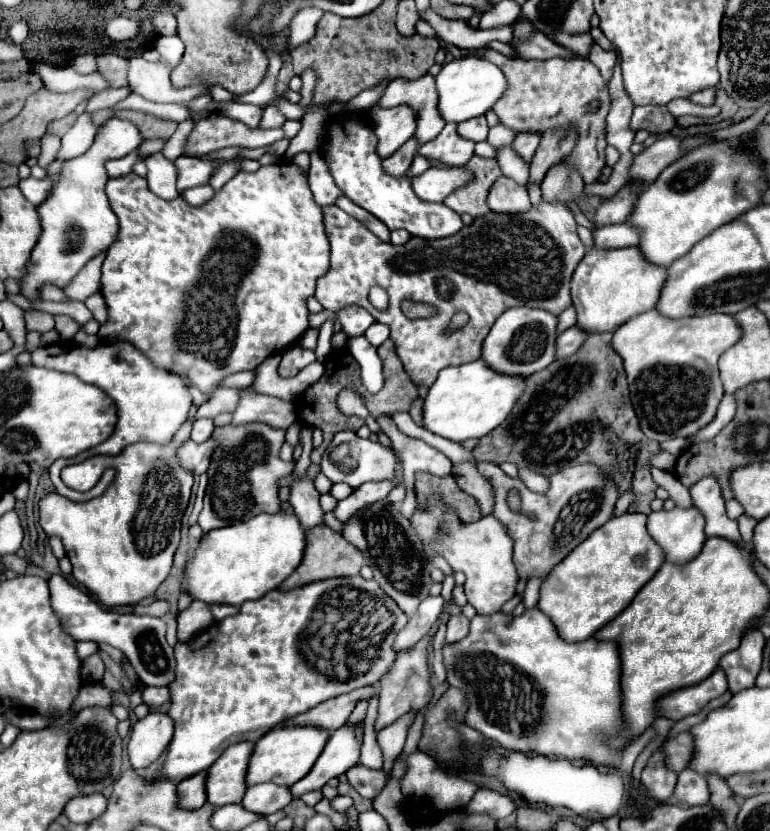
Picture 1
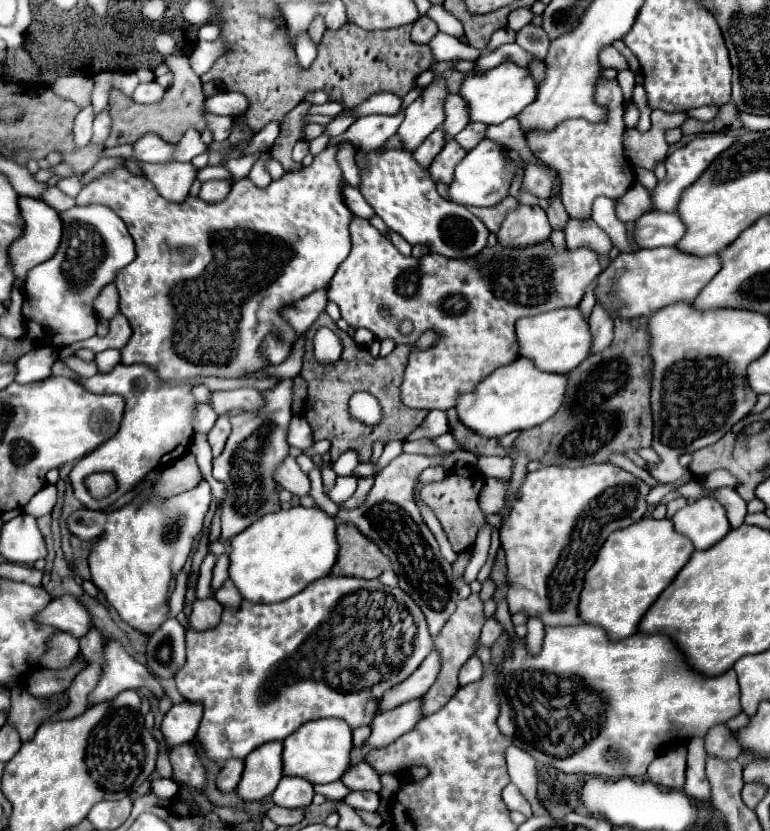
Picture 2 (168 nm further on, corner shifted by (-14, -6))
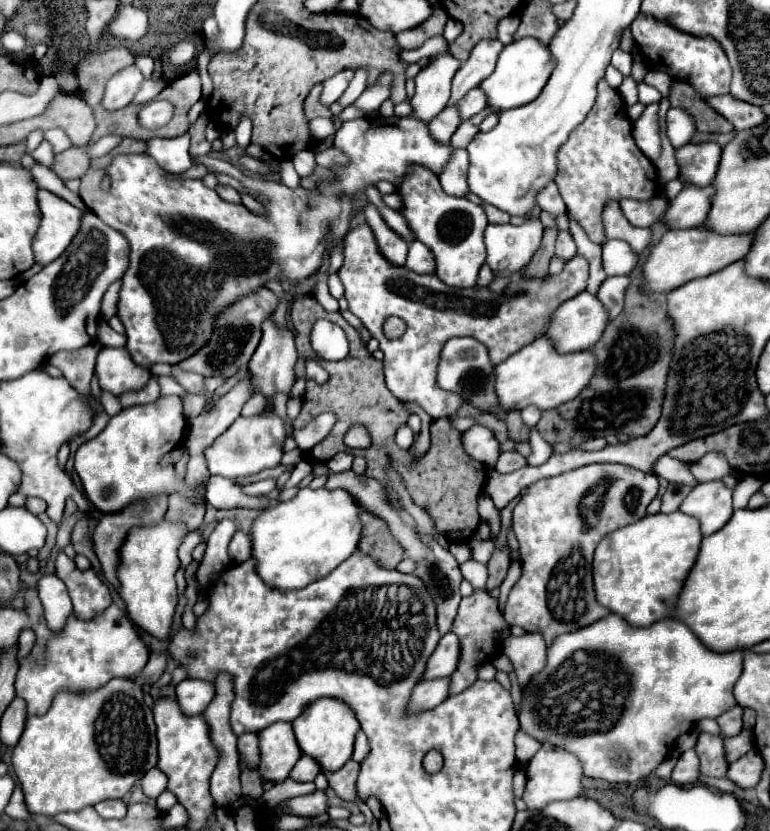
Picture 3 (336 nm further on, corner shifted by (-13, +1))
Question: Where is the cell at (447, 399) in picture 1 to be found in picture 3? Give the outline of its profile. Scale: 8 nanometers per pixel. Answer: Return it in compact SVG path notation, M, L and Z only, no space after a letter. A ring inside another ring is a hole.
M547 337L535 339L535 343L525 345L521 351L511 355L507 361L499 363L495 369L495 395L503 413L521 411L523 407L537 407L539 411L555 409L579 395L579 391L589 383L595 373L595 357L591 351L559 355Z

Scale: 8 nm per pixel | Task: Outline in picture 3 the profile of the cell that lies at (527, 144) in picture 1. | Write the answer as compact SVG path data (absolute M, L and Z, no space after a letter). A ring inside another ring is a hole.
M553 181L547 183L547 185L537 193L537 205L539 205L541 209L553 213L555 217L565 211L565 203L563 203L563 199L561 199L561 195L559 195L559 189L557 189L557 185L555 185Z

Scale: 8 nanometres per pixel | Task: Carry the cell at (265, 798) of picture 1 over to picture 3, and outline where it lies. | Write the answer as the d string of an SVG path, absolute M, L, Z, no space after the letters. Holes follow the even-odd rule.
M303 755L303 757L295 763L295 767L291 769L289 777L291 777L293 781L297 781L297 783L307 783L307 781L313 781L319 771L321 771L321 767L315 765L315 759L309 759L307 755Z

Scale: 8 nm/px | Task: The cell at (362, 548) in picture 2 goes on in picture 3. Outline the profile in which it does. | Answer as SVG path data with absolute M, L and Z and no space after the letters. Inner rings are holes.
M361 511L359 513L363 531L361 531L361 541L357 545L359 551L375 557L375 561L385 567L385 569L395 569L395 565L403 559L403 549L395 539L391 539L391 533L387 531L387 525L381 523L375 515Z

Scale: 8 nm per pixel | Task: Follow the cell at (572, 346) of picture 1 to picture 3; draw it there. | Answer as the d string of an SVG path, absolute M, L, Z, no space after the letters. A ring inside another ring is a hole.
M609 277L601 283L601 287L597 291L597 297L605 305L605 309L609 313L609 321L613 321L621 313L623 295L625 295L627 285L629 285L627 277Z

